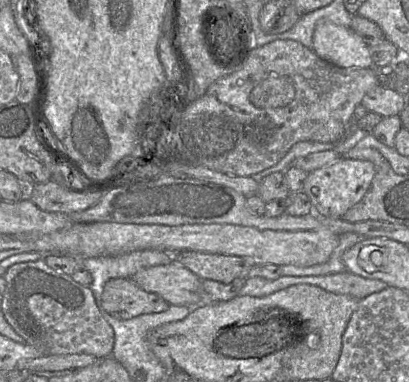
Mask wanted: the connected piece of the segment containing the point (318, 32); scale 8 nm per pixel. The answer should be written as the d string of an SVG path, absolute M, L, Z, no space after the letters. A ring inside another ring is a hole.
M321 19L314 29L312 41L312 50L335 66L372 68L369 46L351 28Z

